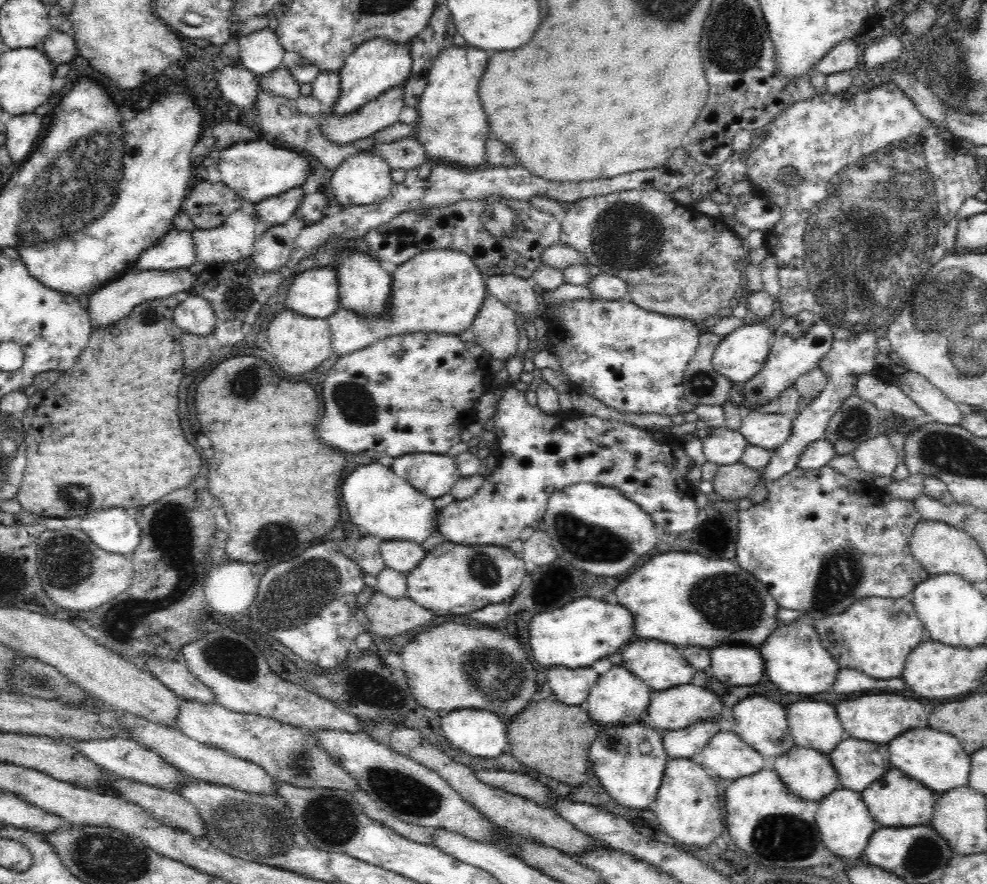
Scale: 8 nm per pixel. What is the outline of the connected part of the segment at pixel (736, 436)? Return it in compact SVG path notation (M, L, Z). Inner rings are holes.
M718 427L713 433L701 439L702 451L706 461L716 466L728 466L740 463L740 458L746 448L746 439L740 431Z

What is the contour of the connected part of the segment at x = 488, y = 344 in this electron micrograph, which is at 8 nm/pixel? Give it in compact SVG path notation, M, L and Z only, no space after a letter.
M489 292L484 294L482 306L474 316L470 329L478 346L492 354L492 364L493 359L498 358L498 365L500 365L509 356L516 354L518 331L514 319L514 311L501 300Z

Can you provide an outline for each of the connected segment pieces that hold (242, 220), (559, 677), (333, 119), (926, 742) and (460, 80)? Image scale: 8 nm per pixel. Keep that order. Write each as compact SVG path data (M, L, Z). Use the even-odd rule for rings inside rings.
M240 208L230 214L222 226L210 230L195 229L194 244L198 262L236 262L251 252L257 235L265 230L253 208Z
M550 667L547 682L560 703L580 707L587 700L589 690L596 684L598 675L592 667L572 670L566 667Z
M406 81L398 84L398 86L392 86L390 90L386 90L380 96L374 98L374 100L367 102L351 115L338 117L336 115L320 114L316 119L319 121L319 126L321 126L321 133L326 139L336 144L351 145L352 142L358 139L369 138L374 132L384 130L384 128L398 123L400 111L405 106L405 83Z
M930 726L912 728L890 740L886 748L892 767L902 771L910 779L918 780L936 794L968 783L970 756L962 750L958 740L946 732L936 732Z
M467 45L446 48L434 59L426 88L416 106L420 119L415 123L412 134L428 158L475 168L484 165L488 122L476 92L486 68L486 56L488 54L482 50Z

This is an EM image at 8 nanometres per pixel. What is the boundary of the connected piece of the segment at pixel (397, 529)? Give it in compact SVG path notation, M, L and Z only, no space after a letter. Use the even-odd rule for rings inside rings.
M378 462L358 466L350 476L346 476L340 494L352 523L358 529L357 536L370 534L383 540L409 540L422 544L437 531L440 510L435 507L434 500L417 492L391 468Z

